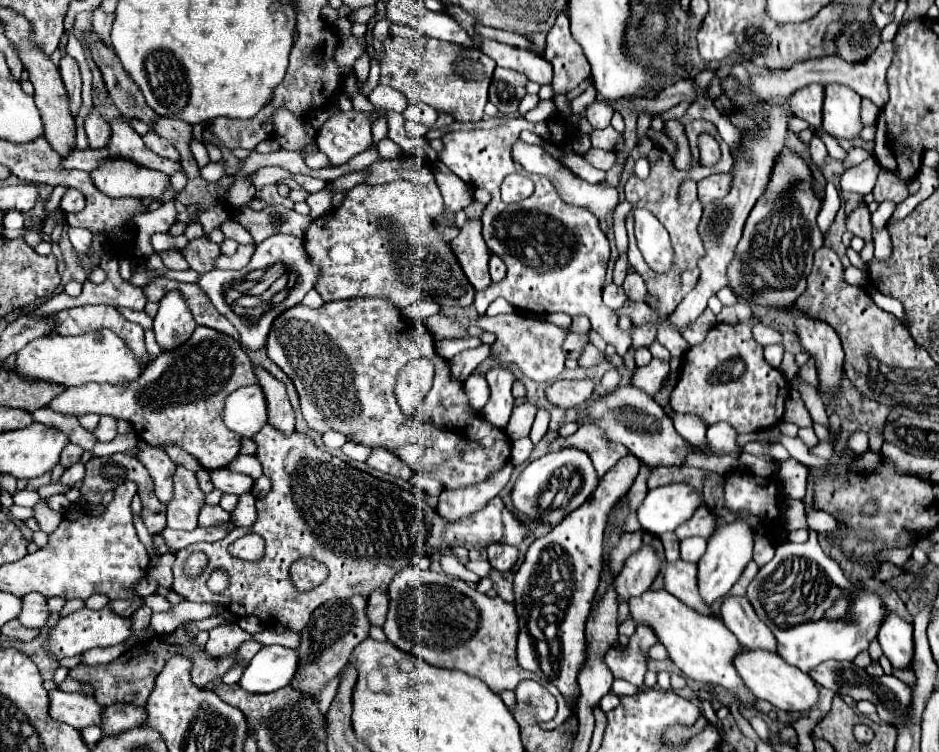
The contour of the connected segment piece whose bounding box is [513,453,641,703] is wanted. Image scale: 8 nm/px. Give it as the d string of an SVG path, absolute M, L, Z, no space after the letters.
M623 457L603 481L599 481L597 491L573 513L569 513L555 529L545 537L533 541L529 545L527 557L523 565L519 567L515 575L515 611L519 617L519 643L517 643L517 661L523 669L533 671L545 681L551 681L565 697L567 701L579 699L579 685L577 685L577 675L579 675L579 665L583 665L583 649L585 649L585 623L591 611L591 605L595 603L595 591L599 585L599 565L603 565L601 559L601 543L603 543L603 531L607 525L607 513L613 509L615 501L619 497L625 497L627 491L631 489L637 473L639 473L641 461L637 457Z

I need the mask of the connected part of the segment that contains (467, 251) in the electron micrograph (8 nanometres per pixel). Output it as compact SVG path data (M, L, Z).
M467 221L467 225L461 229L461 233L449 241L451 249L455 249L455 257L469 279L469 283L477 289L483 291L489 283L489 249L481 237L481 221Z

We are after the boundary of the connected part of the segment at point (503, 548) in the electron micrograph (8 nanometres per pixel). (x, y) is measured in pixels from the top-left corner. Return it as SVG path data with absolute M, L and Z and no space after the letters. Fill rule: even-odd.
M489 545L489 563L497 571L509 571L519 559L519 549L509 545Z

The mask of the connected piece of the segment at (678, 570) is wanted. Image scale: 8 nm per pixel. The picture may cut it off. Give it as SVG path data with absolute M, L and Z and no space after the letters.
M683 559L675 563L667 563L665 567L665 589L675 595L679 601L685 605L691 605L697 613L703 615L717 615L713 613L711 607L701 599L699 589L697 589L697 565L687 563Z

